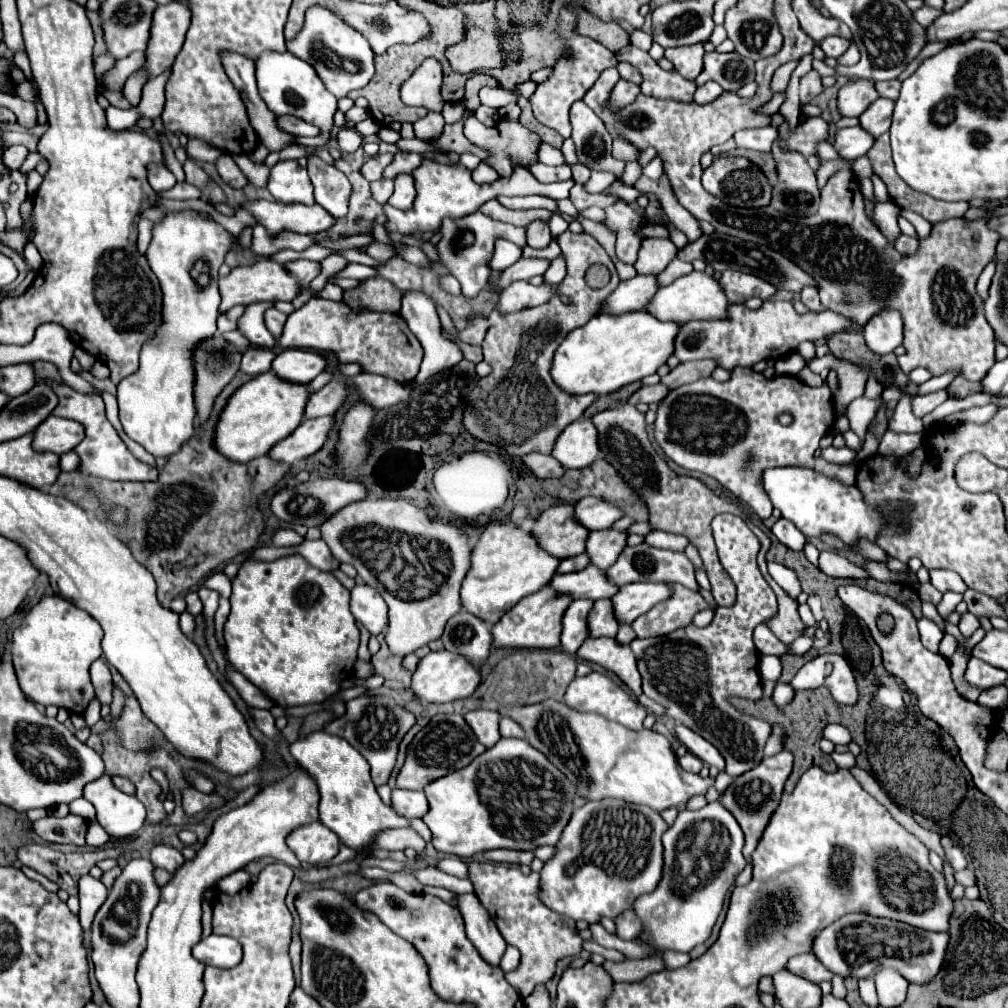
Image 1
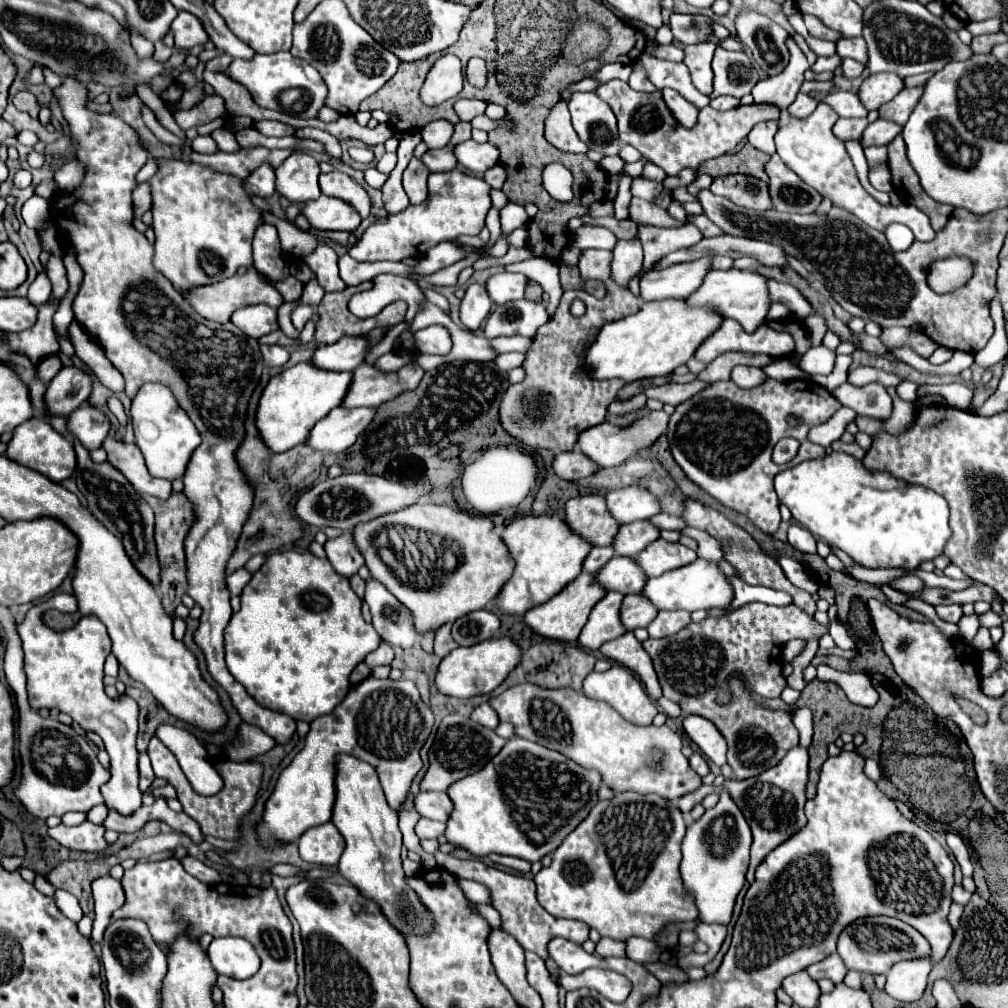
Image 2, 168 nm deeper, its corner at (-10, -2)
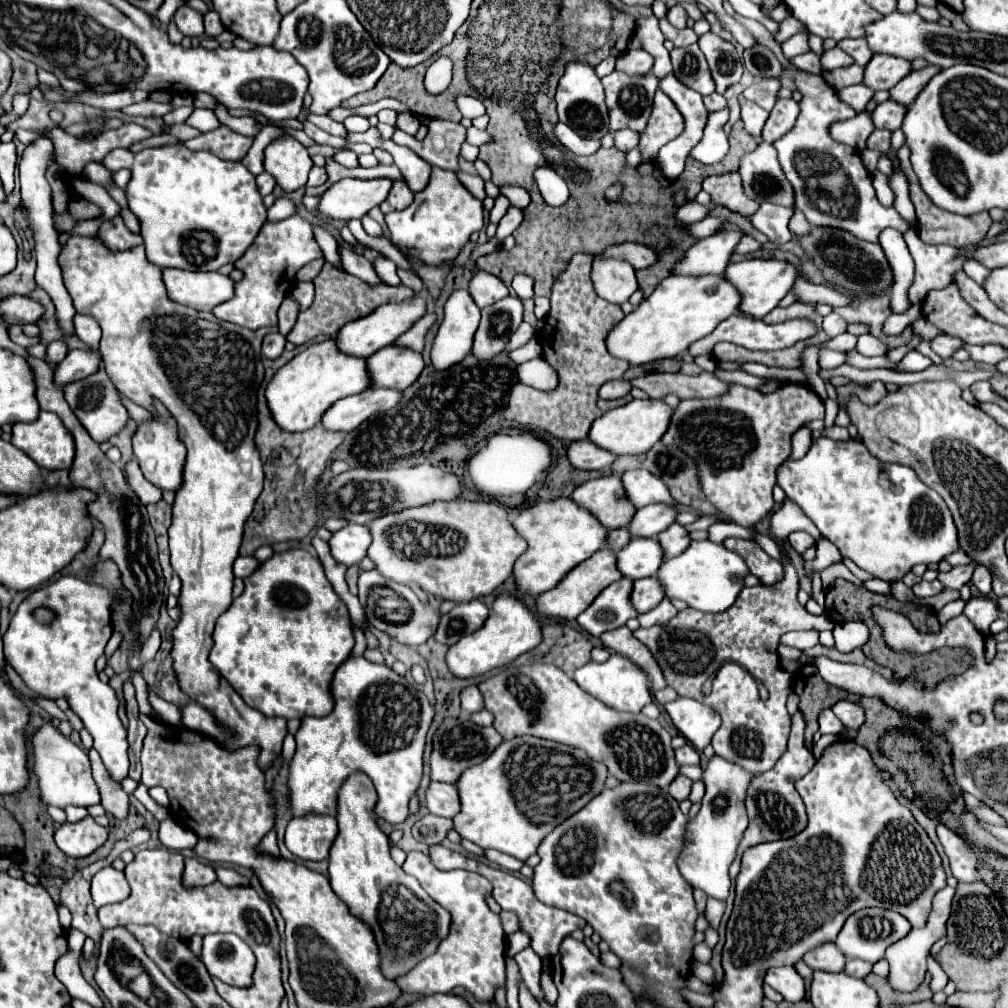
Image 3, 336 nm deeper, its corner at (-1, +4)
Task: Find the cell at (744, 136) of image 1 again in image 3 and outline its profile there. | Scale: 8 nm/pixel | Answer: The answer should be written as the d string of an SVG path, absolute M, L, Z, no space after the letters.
M739 96L739 102L741 102L741 120L745 122L745 130L761 144L763 142L761 132L763 132L765 120L769 118L769 112L763 110L761 106L757 106L755 102L745 100L743 96Z

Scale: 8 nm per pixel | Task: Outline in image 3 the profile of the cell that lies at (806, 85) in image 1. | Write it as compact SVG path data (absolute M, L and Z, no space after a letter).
M779 98L763 128L763 140L771 144L777 138L781 138L785 132L793 128L797 116L799 116L799 104L793 98Z

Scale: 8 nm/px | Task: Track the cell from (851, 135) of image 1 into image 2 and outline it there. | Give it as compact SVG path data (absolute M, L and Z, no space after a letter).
M878 118L876 122L868 124L868 128L864 130L862 146L866 148L866 146L882 146L882 144L890 144L900 132L902 132L902 126L898 126L896 122Z

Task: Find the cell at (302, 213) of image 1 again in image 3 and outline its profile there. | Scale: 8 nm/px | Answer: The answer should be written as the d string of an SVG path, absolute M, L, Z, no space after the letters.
M343 178L331 184L319 196L319 204L315 210L325 218L349 222L353 218L361 218L373 206L381 204L389 188L391 188L389 178L377 178L377 180Z

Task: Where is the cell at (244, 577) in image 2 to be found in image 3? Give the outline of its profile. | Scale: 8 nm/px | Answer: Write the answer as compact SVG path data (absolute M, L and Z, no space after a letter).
M237 558L233 564L233 574L236 578L247 578L255 568L259 566L259 562L255 558Z

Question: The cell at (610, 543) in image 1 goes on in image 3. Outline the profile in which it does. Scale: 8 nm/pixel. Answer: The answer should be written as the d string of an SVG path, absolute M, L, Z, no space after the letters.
M649 504L647 508L639 508L635 512L627 530L631 538L655 538L657 532L663 532L675 522L675 514L675 510L665 508L663 504Z

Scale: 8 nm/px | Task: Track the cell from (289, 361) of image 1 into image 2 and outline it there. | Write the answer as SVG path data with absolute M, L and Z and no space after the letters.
M346 336L340 338L336 344L320 346L312 362L322 370L352 372L364 362L368 350L370 350L370 342L366 336Z

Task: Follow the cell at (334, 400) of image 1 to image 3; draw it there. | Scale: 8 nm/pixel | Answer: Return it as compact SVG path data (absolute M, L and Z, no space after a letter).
M385 346L367 358L367 374L371 380L371 388L405 390L417 380L421 368L421 354L397 346Z

